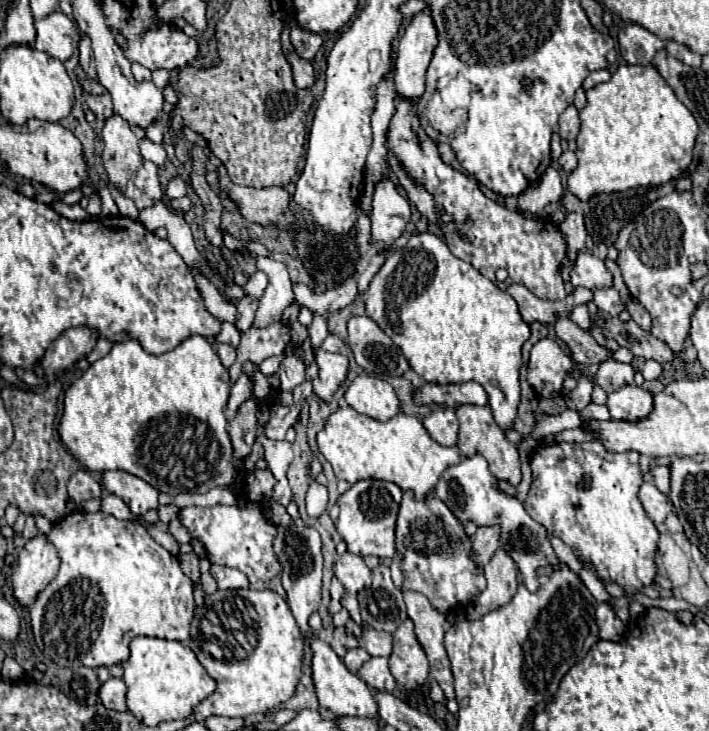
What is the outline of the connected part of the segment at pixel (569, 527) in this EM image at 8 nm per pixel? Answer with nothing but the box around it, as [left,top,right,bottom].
[524,443,658,595]

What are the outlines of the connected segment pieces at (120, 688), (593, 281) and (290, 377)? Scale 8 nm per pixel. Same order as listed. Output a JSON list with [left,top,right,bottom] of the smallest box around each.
[[100,679,126,711],[570,253,612,287],[278,355,306,393]]

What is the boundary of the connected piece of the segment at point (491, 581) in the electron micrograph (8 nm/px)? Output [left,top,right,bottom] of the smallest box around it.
[468,551,518,619]

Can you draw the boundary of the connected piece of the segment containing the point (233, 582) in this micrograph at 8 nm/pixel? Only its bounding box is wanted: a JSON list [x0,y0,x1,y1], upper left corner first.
[210,565,248,589]

